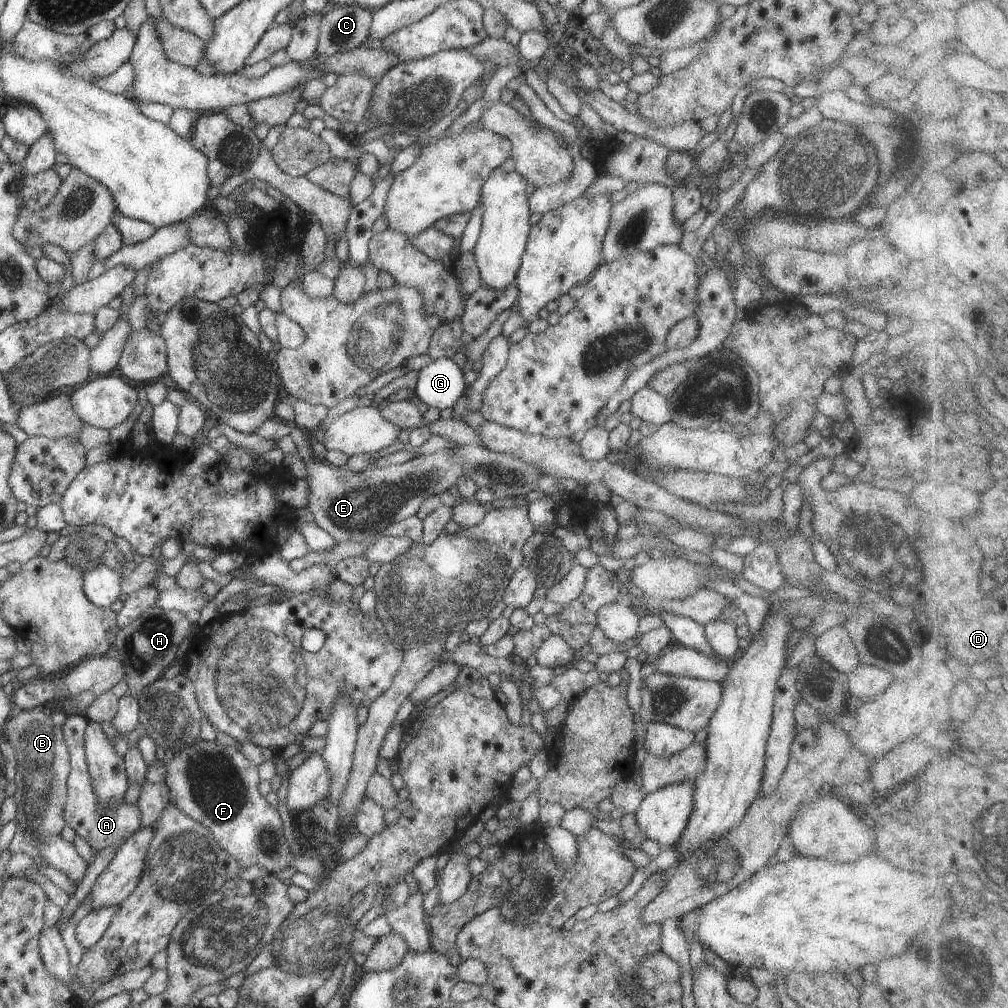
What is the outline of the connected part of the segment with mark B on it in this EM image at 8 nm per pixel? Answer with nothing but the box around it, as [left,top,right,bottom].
[5,708,71,867]

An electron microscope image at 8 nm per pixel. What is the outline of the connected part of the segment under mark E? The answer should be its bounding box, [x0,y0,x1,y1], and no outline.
[289,426,542,543]

